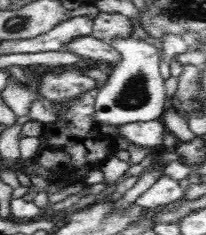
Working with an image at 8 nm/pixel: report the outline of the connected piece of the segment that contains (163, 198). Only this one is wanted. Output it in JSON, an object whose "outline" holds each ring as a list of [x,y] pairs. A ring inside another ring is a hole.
{"outline":[[[162,174],[150,189],[136,198],[134,204],[141,208],[150,208],[178,201],[184,195],[185,182],[176,181]]]}

